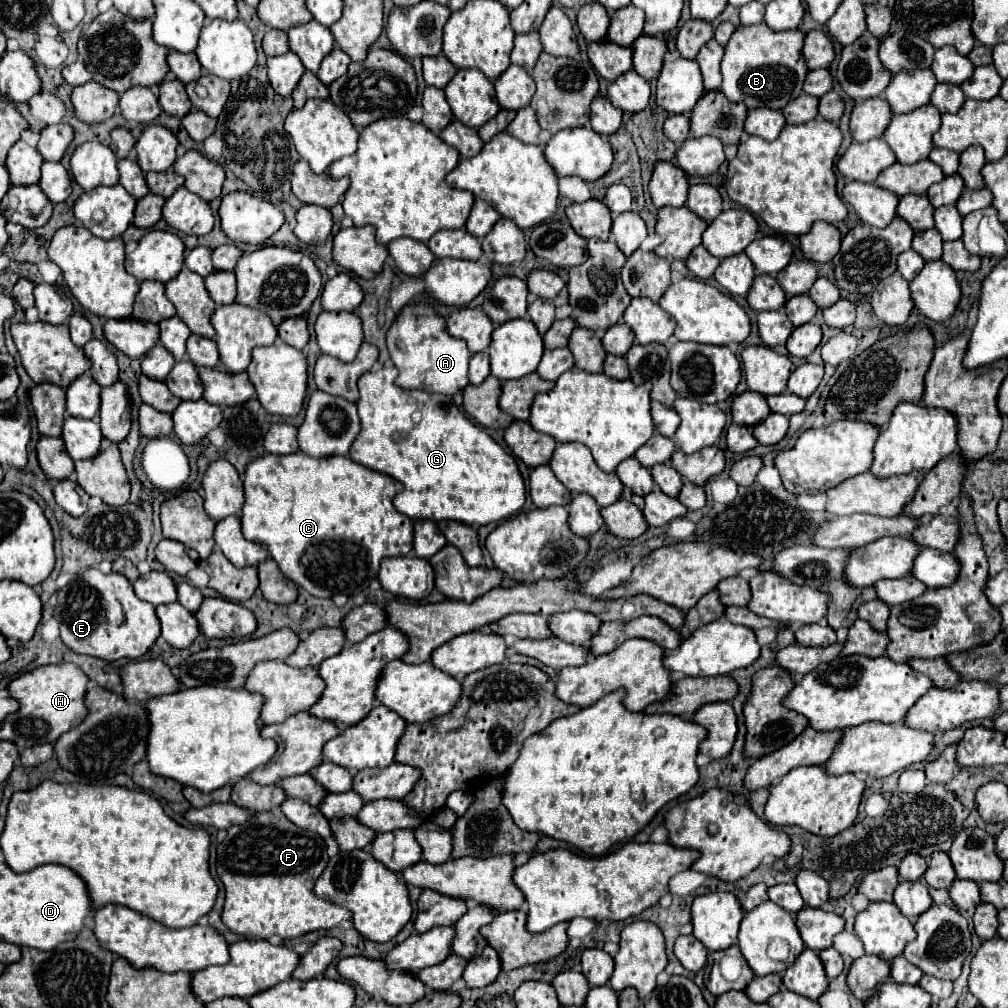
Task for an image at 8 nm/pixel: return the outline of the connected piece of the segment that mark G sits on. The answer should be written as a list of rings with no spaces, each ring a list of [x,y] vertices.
[[[383,366],[359,378],[361,398],[357,402],[361,432],[349,448],[349,458],[393,476],[405,488],[393,500],[395,508],[412,520],[457,520],[469,526],[483,526],[517,514],[525,504],[525,484],[513,456],[509,456],[481,426],[467,420],[461,410],[443,394],[403,390],[395,384],[395,366]]]

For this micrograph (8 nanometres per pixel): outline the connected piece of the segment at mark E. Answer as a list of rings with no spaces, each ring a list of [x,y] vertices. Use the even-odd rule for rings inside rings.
[[[97,568],[77,574],[65,588],[57,592],[53,616],[61,624],[61,640],[67,648],[107,662],[121,658],[135,660],[143,656],[159,636],[159,618],[155,614],[155,606],[139,600],[123,574],[103,574]]]

